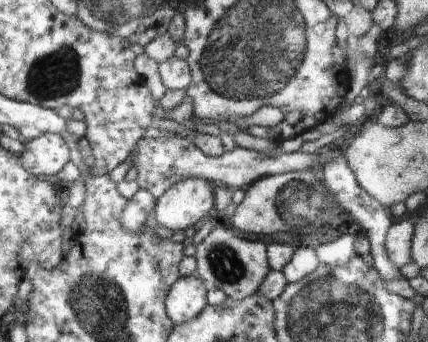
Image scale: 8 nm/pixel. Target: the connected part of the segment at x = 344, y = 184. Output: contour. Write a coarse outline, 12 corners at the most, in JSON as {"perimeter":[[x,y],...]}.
{"perimeter":[[343,153],[323,166],[335,202],[369,236],[372,266],[383,282],[401,277],[385,254],[391,214],[371,198]]}

